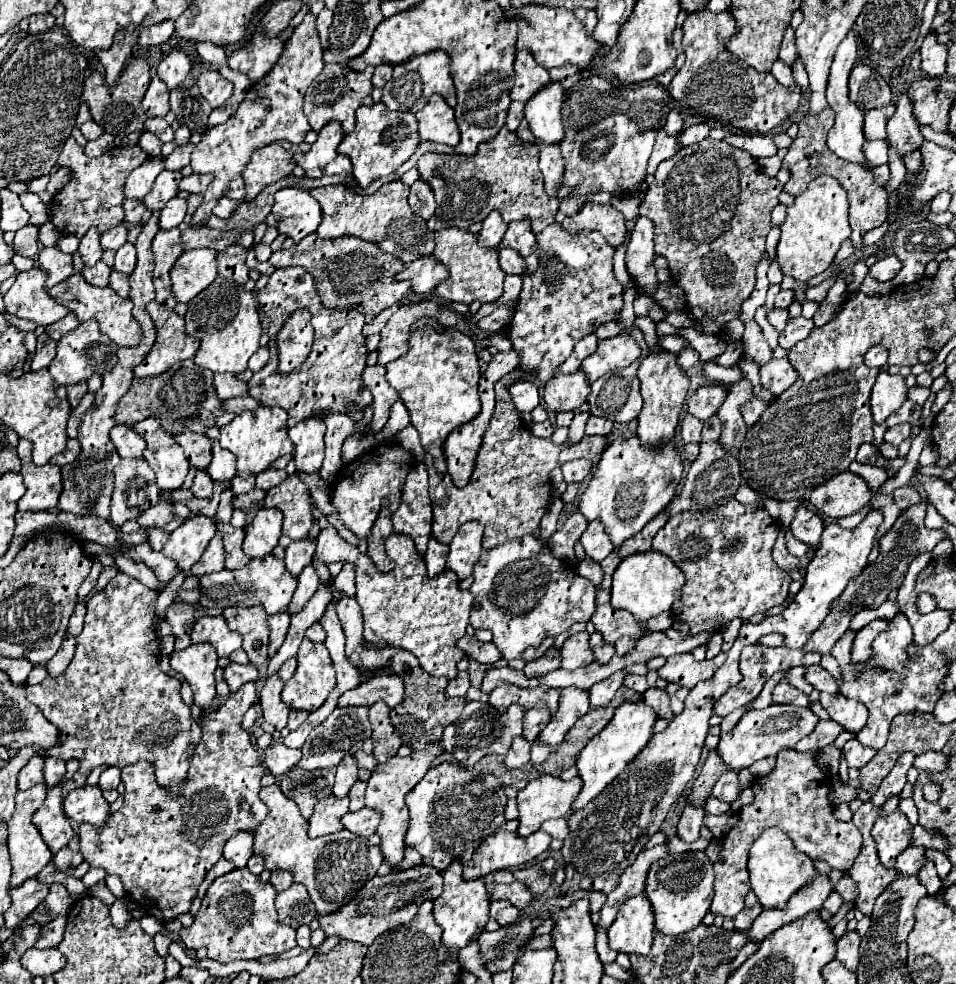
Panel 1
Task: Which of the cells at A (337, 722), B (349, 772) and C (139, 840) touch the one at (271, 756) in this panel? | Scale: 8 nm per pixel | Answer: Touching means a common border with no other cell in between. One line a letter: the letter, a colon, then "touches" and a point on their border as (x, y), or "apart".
A: touches (300, 758)
B: apart
C: touches (263, 762)

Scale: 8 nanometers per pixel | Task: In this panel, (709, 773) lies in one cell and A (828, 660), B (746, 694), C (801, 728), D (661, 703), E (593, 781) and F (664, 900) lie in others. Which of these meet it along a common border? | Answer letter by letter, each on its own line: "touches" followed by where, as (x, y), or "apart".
A: apart
B: apart
C: touches (721, 759)
D: apart
E: apart
F: apart

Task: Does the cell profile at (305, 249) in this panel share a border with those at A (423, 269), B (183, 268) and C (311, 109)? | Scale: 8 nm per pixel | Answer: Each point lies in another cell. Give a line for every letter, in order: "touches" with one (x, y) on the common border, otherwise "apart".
A: touches (399, 273)
B: apart
C: apart

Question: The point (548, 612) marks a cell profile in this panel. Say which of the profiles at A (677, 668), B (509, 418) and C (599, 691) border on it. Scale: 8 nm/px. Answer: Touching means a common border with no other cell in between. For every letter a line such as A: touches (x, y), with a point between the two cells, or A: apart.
A: apart
B: touches (508, 539)
C: apart

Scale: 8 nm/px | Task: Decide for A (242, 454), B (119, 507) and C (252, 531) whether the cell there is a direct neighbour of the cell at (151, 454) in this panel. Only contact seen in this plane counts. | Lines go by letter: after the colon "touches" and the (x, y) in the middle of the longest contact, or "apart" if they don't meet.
A: apart
B: touches (152, 471)
C: apart

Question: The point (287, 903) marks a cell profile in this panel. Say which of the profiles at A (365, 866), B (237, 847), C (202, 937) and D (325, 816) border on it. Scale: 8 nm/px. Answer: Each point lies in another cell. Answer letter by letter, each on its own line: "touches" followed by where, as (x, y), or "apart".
A: touches (308, 895)
B: apart
C: touches (277, 914)
D: apart

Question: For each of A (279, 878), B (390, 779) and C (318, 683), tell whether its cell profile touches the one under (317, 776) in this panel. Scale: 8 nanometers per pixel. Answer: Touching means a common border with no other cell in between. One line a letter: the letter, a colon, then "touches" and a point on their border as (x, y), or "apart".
A: apart
B: apart
C: apart

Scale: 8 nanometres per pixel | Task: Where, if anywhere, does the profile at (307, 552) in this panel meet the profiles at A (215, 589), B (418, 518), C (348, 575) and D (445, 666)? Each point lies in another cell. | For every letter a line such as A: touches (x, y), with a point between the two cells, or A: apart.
A: touches (288, 569)
B: apart
C: apart
D: touches (315, 550)

